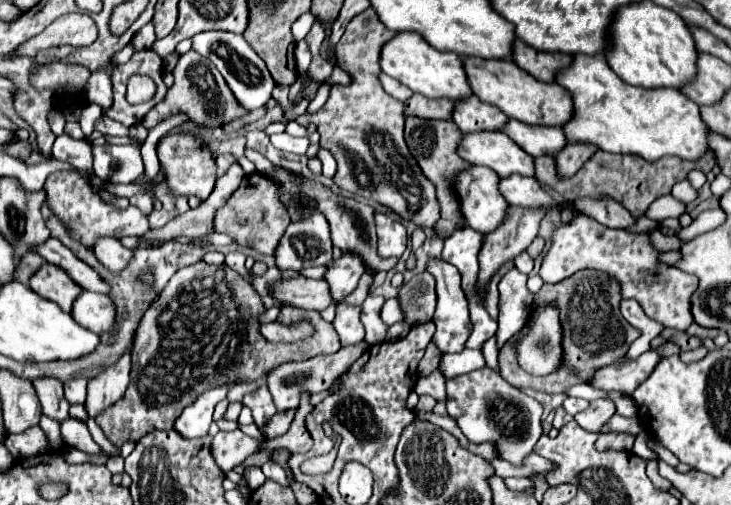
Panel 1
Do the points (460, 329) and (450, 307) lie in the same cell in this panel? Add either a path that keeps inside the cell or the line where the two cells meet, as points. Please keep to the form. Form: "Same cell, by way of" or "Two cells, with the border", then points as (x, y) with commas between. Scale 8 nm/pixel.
Same cell, by way of (457, 318)

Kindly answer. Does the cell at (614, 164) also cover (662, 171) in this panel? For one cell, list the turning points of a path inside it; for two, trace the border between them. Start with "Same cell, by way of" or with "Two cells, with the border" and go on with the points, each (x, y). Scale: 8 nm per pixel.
Same cell, by way of (639, 176)

